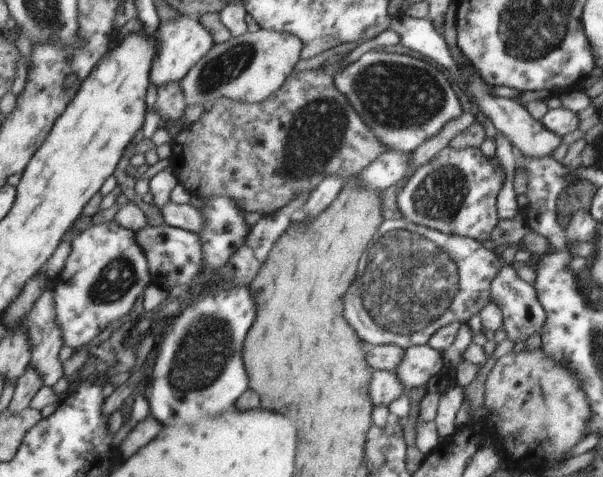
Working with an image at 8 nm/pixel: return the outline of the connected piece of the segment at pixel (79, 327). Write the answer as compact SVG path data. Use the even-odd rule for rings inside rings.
M114 221L92 226L90 230L82 232L72 244L72 252L67 259L65 269L58 277L56 284L56 312L58 324L64 332L66 346L82 348L94 342L104 330L108 330L116 320L124 318L144 292L144 288L152 280L151 269L142 248L136 244L134 232L120 228Z

